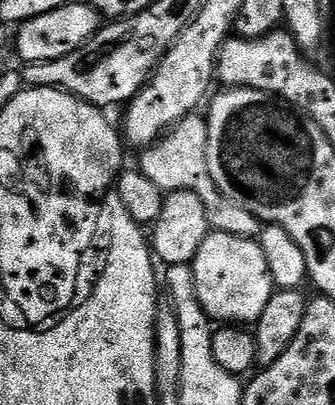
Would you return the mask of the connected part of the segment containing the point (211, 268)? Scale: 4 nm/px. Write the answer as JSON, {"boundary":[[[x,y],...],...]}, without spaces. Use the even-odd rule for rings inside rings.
{"boundary":[[[212,231],[197,250],[191,273],[199,305],[212,321],[224,320],[227,326],[254,325],[265,314],[273,295],[269,262],[265,262],[265,250],[261,250],[258,239]]]}

